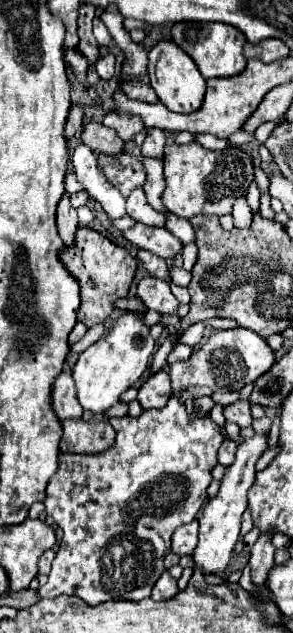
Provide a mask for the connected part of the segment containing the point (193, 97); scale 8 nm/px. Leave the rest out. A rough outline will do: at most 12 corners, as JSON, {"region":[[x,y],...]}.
{"region":[[172,41],[148,53],[158,101],[174,113],[202,107],[206,81]]}

